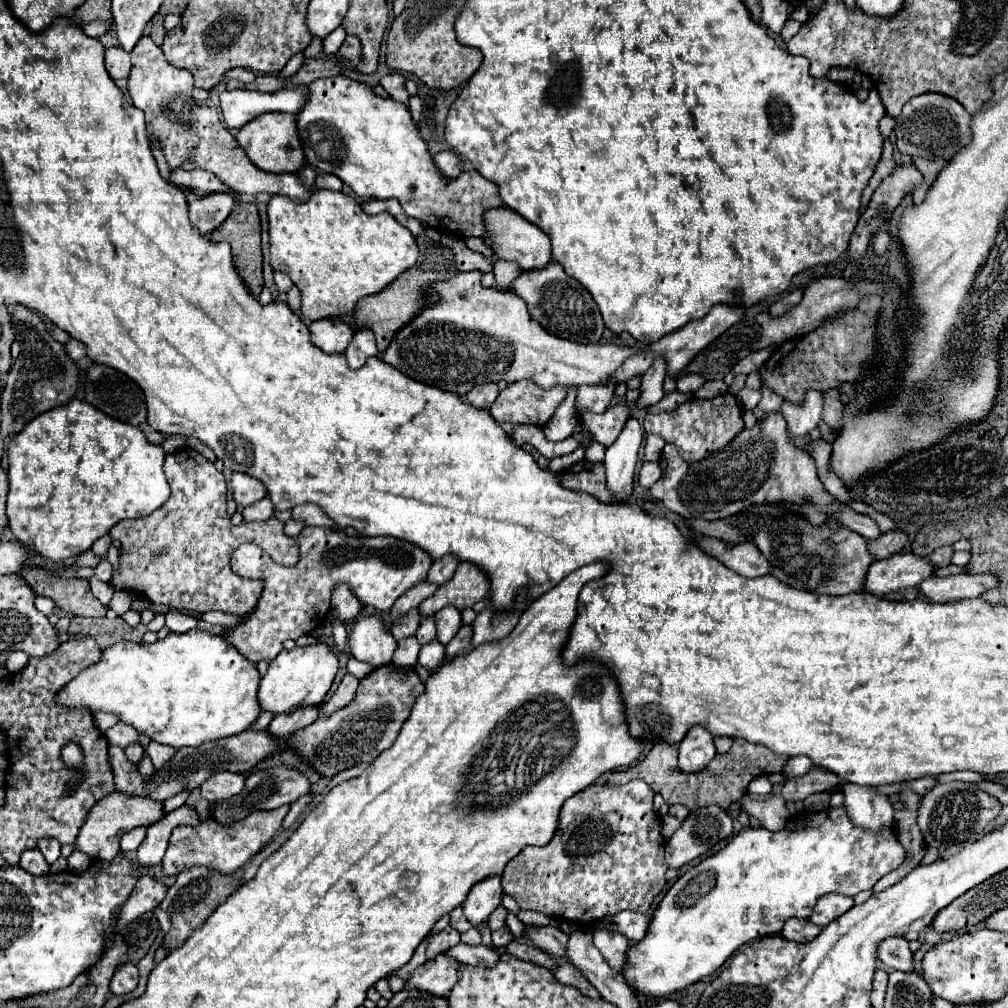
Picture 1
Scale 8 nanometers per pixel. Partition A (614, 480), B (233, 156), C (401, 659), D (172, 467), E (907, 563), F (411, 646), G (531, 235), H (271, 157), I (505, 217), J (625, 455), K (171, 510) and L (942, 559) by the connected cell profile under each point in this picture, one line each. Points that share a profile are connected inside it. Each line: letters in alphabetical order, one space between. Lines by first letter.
A J
B
C F
D K
E
G I
H
L

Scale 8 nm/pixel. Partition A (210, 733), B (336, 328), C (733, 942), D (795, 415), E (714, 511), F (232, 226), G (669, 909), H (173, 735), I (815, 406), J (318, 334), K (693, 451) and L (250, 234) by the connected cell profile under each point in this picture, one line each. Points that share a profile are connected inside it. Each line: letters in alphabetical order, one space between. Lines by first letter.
A H
B J
C G
D I
E
F L
K

